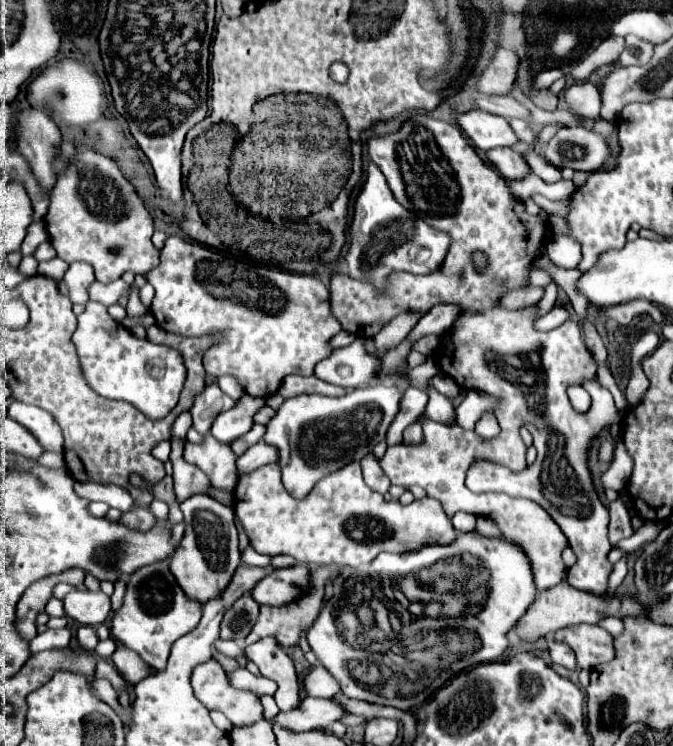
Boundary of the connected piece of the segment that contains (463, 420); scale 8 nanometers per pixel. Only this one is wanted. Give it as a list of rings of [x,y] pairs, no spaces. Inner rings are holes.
[[[467,391],[467,397],[457,407],[457,425],[463,429],[473,429],[483,413],[495,413],[495,401],[483,391]]]

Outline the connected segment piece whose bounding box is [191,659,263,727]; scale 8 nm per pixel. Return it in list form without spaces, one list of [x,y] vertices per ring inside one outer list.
[[[209,659],[209,661],[201,663],[201,665],[197,665],[197,669],[193,669],[191,685],[193,685],[193,691],[195,691],[197,699],[209,711],[213,711],[213,709],[221,711],[233,723],[233,727],[247,727],[247,725],[253,725],[253,723],[263,719],[263,705],[261,705],[261,701],[251,691],[243,691],[243,689],[231,687],[223,667],[215,659]]]

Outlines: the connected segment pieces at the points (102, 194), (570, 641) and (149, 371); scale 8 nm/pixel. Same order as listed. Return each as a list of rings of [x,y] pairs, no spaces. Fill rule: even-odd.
[[[97,151],[79,153],[59,177],[43,221],[57,257],[67,263],[87,261],[93,265],[99,283],[111,283],[125,271],[145,275],[159,265],[159,251],[151,243],[153,219],[149,211],[115,161]]]
[[[577,624],[562,628],[555,633],[557,641],[567,643],[575,655],[581,669],[593,669],[599,663],[613,659],[613,637],[599,625]]]
[[[88,300],[84,312],[77,316],[77,329],[71,340],[77,349],[81,373],[97,395],[127,401],[149,419],[161,419],[177,405],[185,381],[185,365],[179,351],[135,337],[111,318],[106,306]]]

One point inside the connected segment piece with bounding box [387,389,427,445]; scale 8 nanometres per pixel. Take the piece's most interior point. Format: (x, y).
(413, 403)

